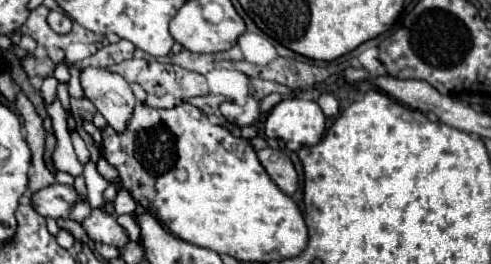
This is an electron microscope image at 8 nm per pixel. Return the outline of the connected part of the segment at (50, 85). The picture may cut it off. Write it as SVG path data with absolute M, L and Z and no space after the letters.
M46 77L46 79L42 81L40 93L42 93L42 97L44 97L46 103L52 103L52 101L54 101L54 97L56 97L56 87L58 87L56 77Z

